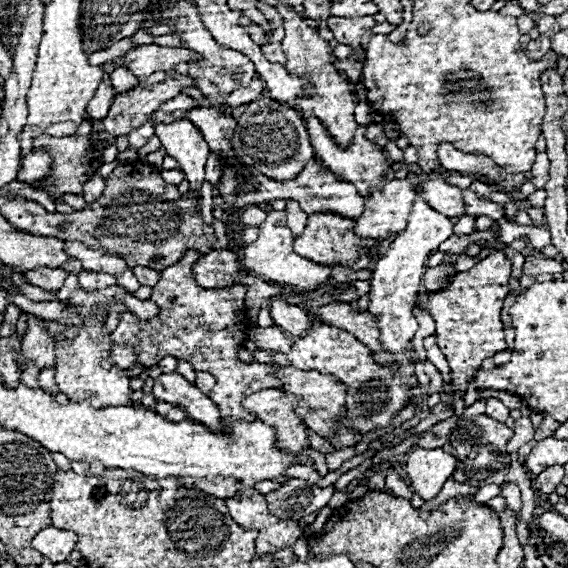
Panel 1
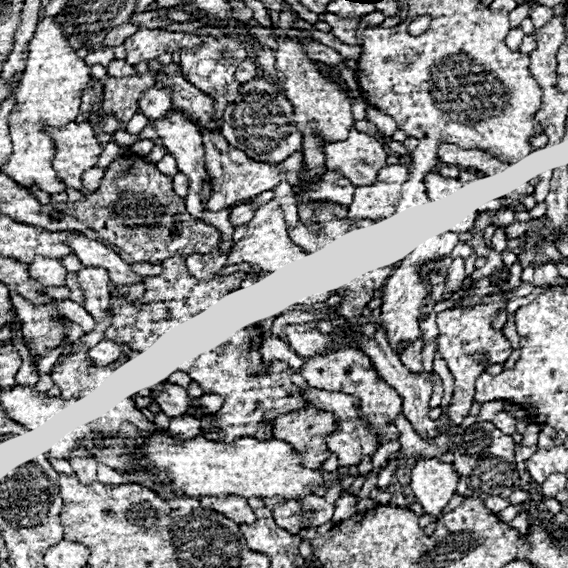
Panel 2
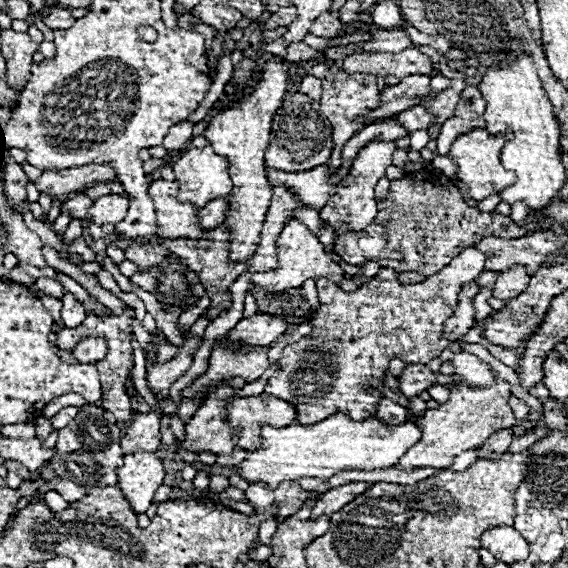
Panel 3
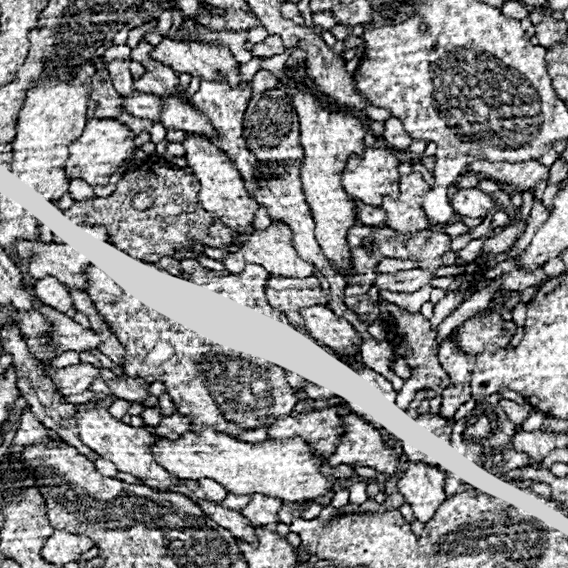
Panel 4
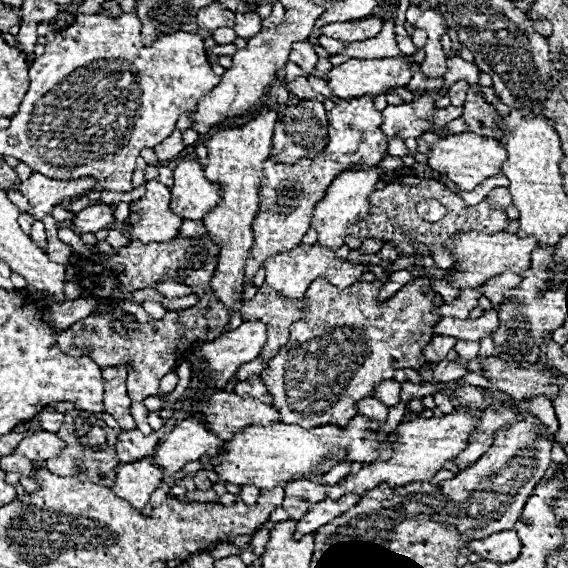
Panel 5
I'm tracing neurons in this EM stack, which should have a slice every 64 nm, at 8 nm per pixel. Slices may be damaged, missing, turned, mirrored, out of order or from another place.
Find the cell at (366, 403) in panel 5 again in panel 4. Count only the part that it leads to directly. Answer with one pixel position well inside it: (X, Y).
(172, 427)

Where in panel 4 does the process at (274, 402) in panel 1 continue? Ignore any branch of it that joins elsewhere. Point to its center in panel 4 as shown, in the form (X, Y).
(322, 429)

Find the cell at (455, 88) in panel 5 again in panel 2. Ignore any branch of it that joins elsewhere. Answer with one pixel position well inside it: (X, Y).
(121, 96)

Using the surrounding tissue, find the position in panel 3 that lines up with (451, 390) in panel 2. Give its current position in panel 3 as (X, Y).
(121, 381)

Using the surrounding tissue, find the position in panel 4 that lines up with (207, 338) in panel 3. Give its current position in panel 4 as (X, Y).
(365, 329)

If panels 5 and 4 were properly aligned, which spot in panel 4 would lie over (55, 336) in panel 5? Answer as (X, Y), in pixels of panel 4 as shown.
(518, 326)

